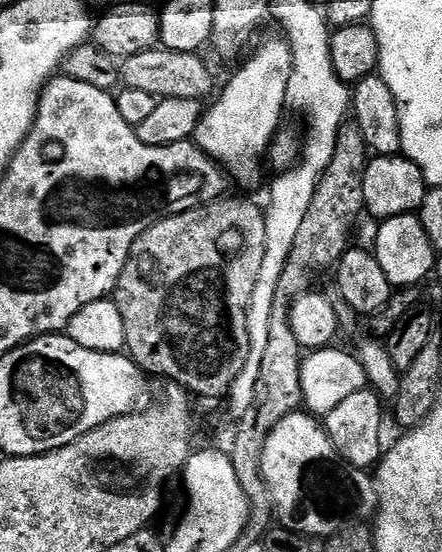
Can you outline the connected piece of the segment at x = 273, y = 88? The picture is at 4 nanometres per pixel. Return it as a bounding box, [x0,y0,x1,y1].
[193,34,292,176]

